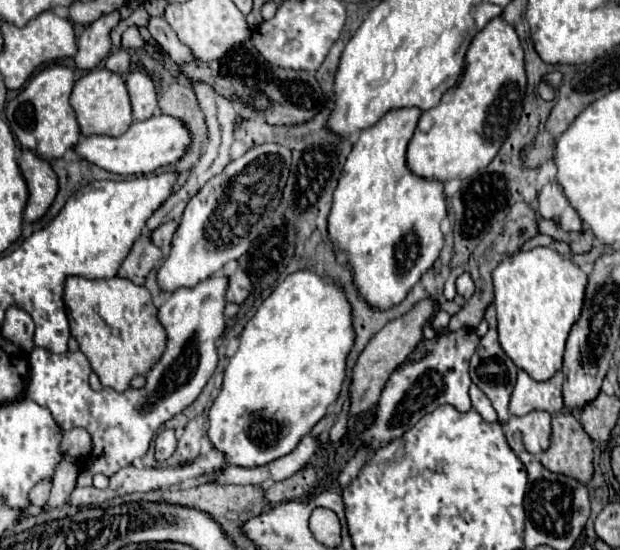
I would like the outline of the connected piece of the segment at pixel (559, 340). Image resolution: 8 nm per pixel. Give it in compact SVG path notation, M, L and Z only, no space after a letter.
M534 247L502 259L492 279L502 349L534 381L548 381L562 369L564 345L572 325L580 319L588 275L556 249Z

